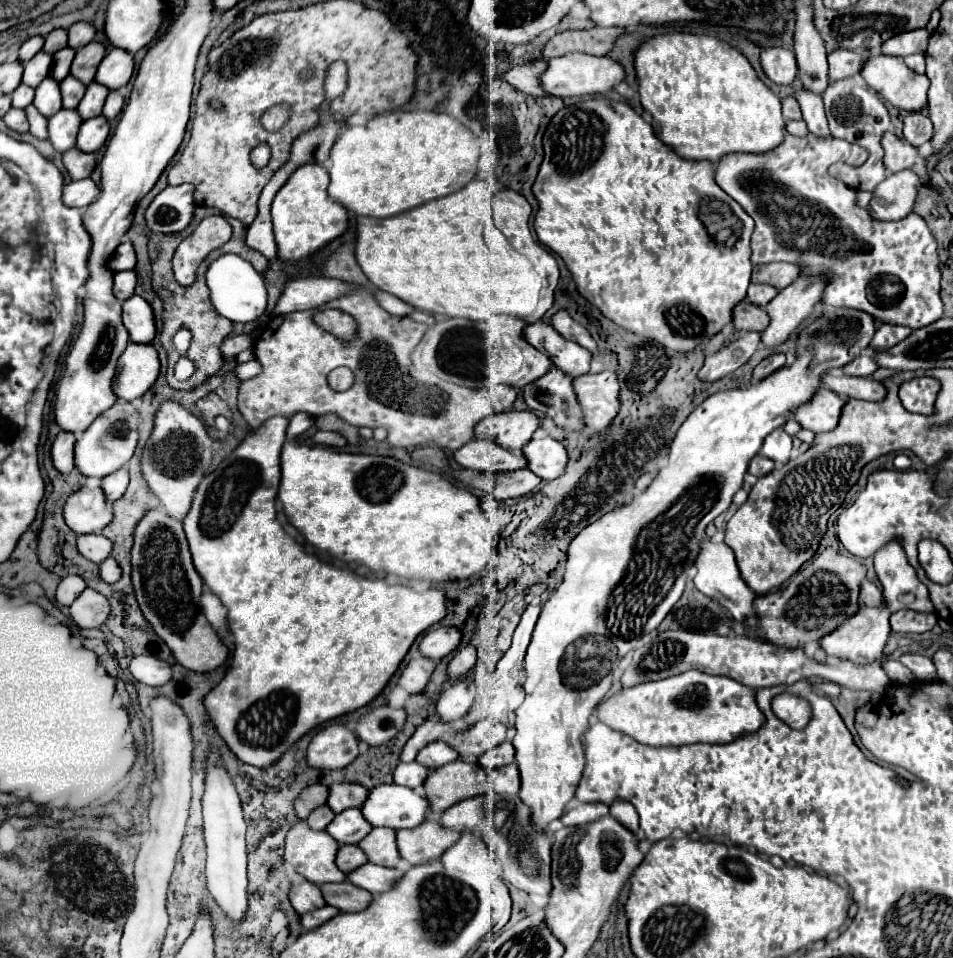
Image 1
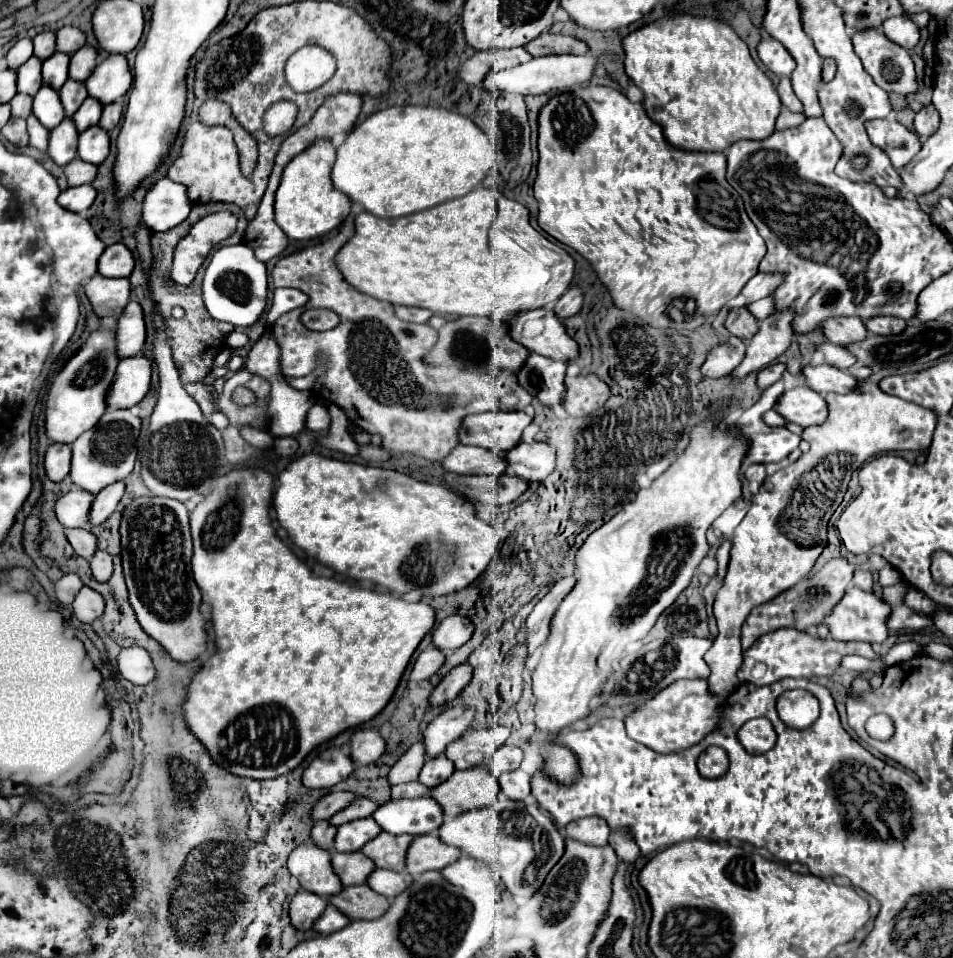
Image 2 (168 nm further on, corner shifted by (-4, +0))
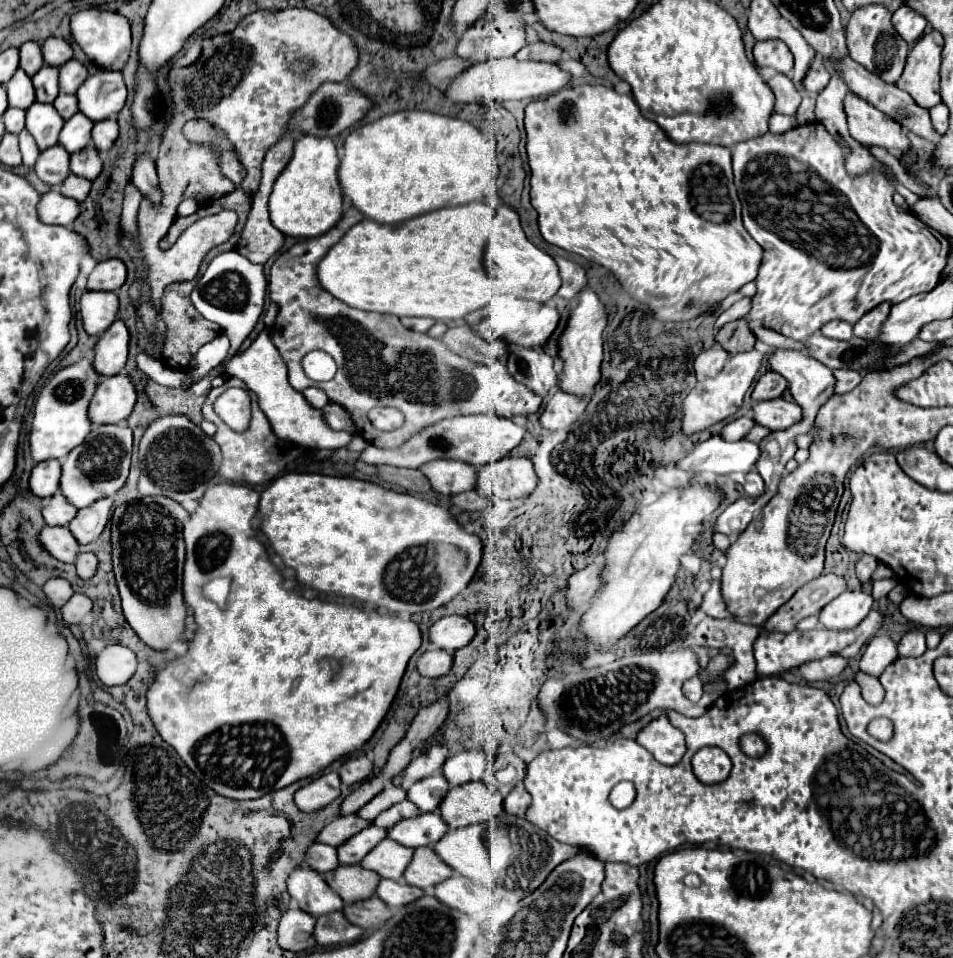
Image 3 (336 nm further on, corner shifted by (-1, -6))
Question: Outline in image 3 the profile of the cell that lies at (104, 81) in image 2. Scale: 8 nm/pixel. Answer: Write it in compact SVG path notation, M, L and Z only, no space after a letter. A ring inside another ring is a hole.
M97 70L77 90L79 110L93 122L117 118L127 98L127 88L121 72Z

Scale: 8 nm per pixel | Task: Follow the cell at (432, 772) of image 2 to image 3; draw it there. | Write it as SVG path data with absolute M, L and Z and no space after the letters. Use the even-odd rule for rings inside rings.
M433 774L423 778L421 782L415 782L407 788L407 798L417 804L421 812L433 812L439 808L443 796L449 790L449 782L443 778L443 774Z

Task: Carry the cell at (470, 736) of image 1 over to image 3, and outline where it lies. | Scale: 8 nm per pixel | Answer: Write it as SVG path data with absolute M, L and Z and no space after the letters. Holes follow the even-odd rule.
M463 750L445 760L443 774L449 786L459 786L471 780L481 780L485 774L485 766L487 766L485 750Z

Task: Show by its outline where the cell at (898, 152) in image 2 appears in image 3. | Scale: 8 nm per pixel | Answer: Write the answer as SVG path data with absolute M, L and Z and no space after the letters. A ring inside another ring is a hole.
M849 94L849 98L845 98L845 108L849 112L849 132L857 142L865 146L885 148L889 152L895 152L897 156L909 152L911 142L901 132L901 126L889 120L877 108L869 106L863 98Z

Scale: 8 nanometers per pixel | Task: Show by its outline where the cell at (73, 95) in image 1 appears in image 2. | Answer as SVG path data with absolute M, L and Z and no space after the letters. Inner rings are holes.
M66 80L66 84L58 90L60 94L60 100L62 100L62 106L66 110L66 116L70 118L78 108L80 104L88 98L88 92L86 92L86 86L82 82L76 82L76 80Z

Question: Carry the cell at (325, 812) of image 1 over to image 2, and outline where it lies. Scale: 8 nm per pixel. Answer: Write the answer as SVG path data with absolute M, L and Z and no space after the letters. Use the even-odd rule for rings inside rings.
M322 820L322 822L316 822L314 828L312 828L312 842L318 846L318 848L328 848L332 850L332 840L336 836L336 826L332 826L330 822Z

